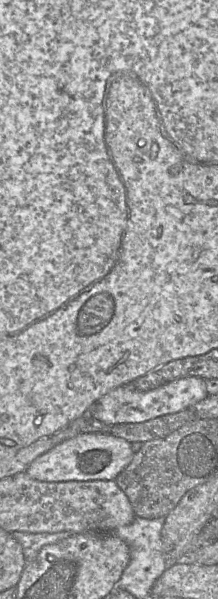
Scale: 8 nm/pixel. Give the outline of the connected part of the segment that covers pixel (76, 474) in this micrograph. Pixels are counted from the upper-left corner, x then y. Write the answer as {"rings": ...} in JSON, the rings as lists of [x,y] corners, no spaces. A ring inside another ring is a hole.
{"rings":[[[82,433],[37,457],[25,470],[32,479],[44,482],[115,480],[134,456],[132,444],[108,433]]]}

